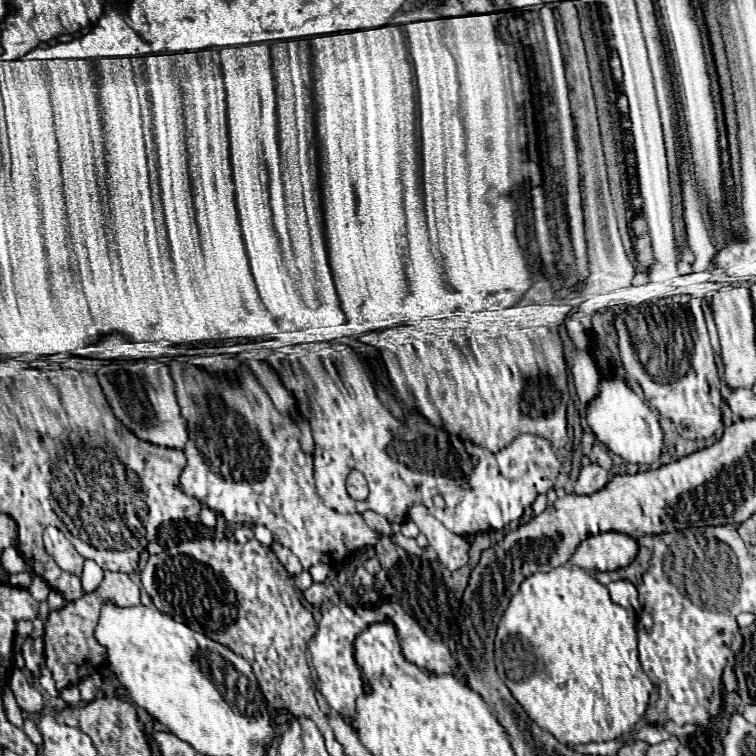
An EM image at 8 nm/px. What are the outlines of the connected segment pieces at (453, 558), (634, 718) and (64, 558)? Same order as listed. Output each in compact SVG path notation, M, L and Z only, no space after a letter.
M413 505L409 509L409 519L419 527L419 531L427 537L429 547L435 549L437 559L449 569L455 571L467 565L467 551L470 544L464 536L455 535L441 521L431 517L423 505Z
M557 567L549 573L527 577L501 617L495 655L503 661L505 685L527 715L565 745L611 741L631 733L635 723L643 717L653 693L653 683L639 663L635 619L621 605L615 605L607 587L583 569Z
M47 527L43 533L43 541L45 541L47 553L55 559L55 563L62 570L81 575L85 559L73 549L73 545L57 527Z

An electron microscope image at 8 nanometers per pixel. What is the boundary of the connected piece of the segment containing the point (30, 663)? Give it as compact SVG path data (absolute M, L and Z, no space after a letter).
M27 639L27 641L23 643L23 657L25 657L25 667L27 667L35 677L39 677L39 667L41 667L41 663L43 663L43 655L37 655L37 653L33 651L33 639Z

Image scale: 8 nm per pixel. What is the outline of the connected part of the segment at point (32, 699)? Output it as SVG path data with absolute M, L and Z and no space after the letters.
M15 669L13 675L11 675L11 689L15 693L15 699L17 699L17 705L27 711L27 713L41 713L43 709L43 697L39 691L35 691L35 687L31 687L25 679L25 675Z

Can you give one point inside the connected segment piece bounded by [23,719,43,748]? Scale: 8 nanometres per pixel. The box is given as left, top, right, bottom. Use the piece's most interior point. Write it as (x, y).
(30, 728)

